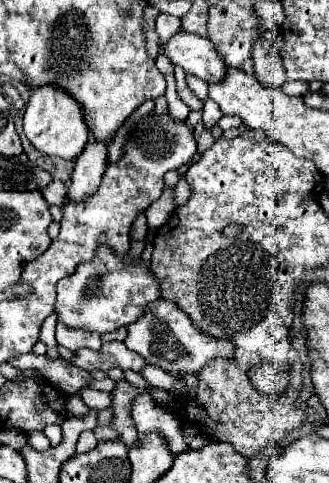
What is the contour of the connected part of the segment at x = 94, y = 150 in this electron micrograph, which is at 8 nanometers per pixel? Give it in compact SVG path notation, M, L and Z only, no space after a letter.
M90 139L86 151L82 151L82 155L78 155L76 159L76 167L72 171L66 193L66 203L80 203L82 199L94 195L106 169L106 153L106 143Z

